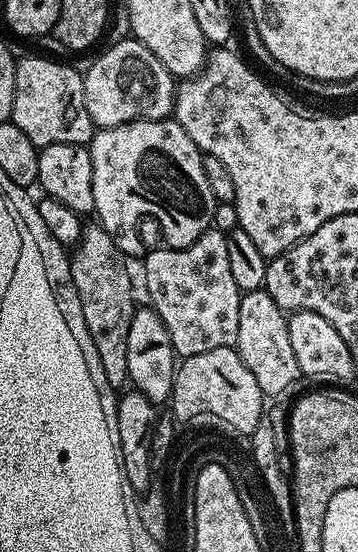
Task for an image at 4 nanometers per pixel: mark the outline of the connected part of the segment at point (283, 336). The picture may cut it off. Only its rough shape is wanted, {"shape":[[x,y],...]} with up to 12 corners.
{"shape":[[267,294],[239,299],[238,349],[265,395],[301,374],[288,314]]}

